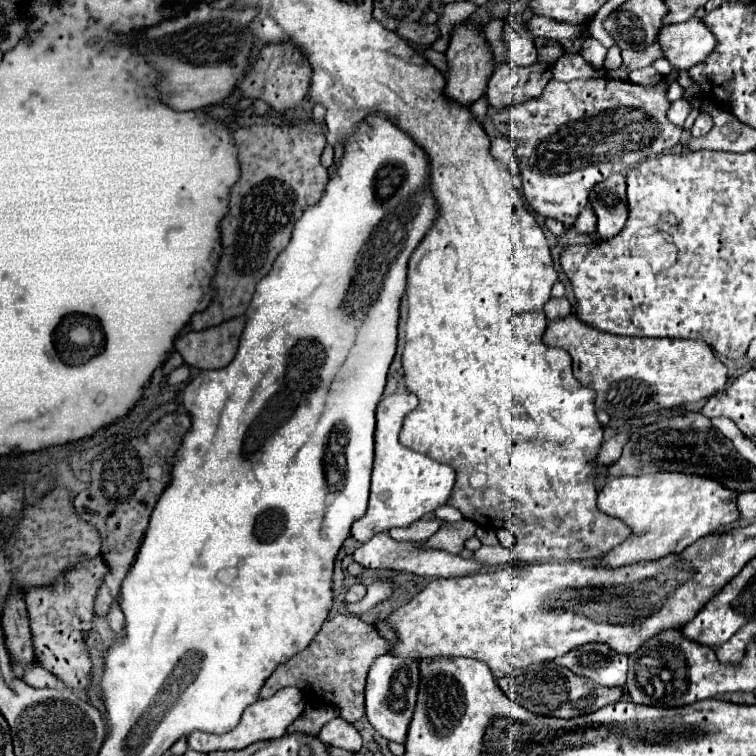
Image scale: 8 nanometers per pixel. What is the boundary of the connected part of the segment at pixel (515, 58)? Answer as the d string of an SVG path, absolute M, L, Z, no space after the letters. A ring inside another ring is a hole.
M512 38L507 42L506 62L518 64L518 66L530 66L538 59L537 48L530 38ZM528 44L528 50L524 50Z

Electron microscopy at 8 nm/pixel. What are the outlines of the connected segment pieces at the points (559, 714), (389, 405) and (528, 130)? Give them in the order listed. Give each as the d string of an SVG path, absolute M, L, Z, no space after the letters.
M542 662L534 664L522 670L516 670L508 676L504 676L500 682L500 688L520 706L526 710L540 714L540 716L554 716L554 718L576 718L582 714L592 714L612 702L618 702L624 694L622 686L600 686L592 684L588 678L574 674L568 668L556 666L554 662Z
M404 392L382 398L376 408L376 434L374 434L376 446L374 446L370 504L366 514L352 524L352 536L360 544L370 540L376 532L388 532L390 528L410 526L422 516L444 506L452 494L456 472L448 464L434 462L432 458L402 446L398 440L406 414L412 412L416 406L418 398L412 392Z
M600 76L600 78L578 78L578 80L572 80L572 82L558 82L558 80L550 80L544 88L544 94L538 98L538 100L528 100L528 102L522 102L522 104L516 104L516 106L510 106L510 108L504 108L500 110L496 116L494 116L494 126L510 136L514 140L514 152L516 152L516 158L520 162L520 178L522 178L522 192L524 192L524 198L526 198L526 204L530 206L532 212L544 216L544 218L556 218L560 220L566 228L570 228L578 216L580 210L584 210L588 206L588 192L594 184L602 182L604 178L608 178L612 172L622 172L626 168L630 168L632 164L638 164L642 160L648 160L652 156L658 156L660 152L664 150L670 150L672 146L676 146L680 142L680 134L682 134L682 128L680 126L674 126L666 120L666 112L670 108L670 102L666 100L666 90L664 86L656 86L656 88L644 88L644 86L636 86L632 82L620 82L620 80L612 80L608 76Z

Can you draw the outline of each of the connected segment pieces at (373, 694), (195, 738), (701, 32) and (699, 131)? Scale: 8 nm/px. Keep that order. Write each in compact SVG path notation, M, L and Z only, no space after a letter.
M384 654L376 658L366 680L366 718L372 728L386 740L402 744L406 740L408 724L414 712L418 692L418 662L412 658L396 658Z
M284 688L278 690L274 696L266 698L266 700L256 700L254 704L250 704L244 714L240 724L230 730L228 734L216 736L216 734L206 734L206 732L192 732L188 736L188 748L196 750L196 752L214 752L214 750L242 750L258 740L274 740L274 738L282 738L286 728L304 712L306 702L304 696L298 688Z
M694 16L688 22L664 26L660 30L658 44L674 68L688 70L690 66L696 66L700 60L704 60L708 52L712 52L716 38L712 32L708 32L706 24Z
M700 112L700 116L692 126L692 136L704 136L710 132L710 128L712 128L712 116L708 112Z

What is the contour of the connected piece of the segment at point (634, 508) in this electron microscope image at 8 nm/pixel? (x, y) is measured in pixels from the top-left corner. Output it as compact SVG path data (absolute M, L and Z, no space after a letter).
M650 474L622 476L606 482L598 496L598 508L622 520L630 528L630 536L600 560L606 568L618 568L648 560L660 560L670 552L682 552L688 544L708 536L718 528L726 528L738 520L736 492L724 488L716 480L694 474Z

